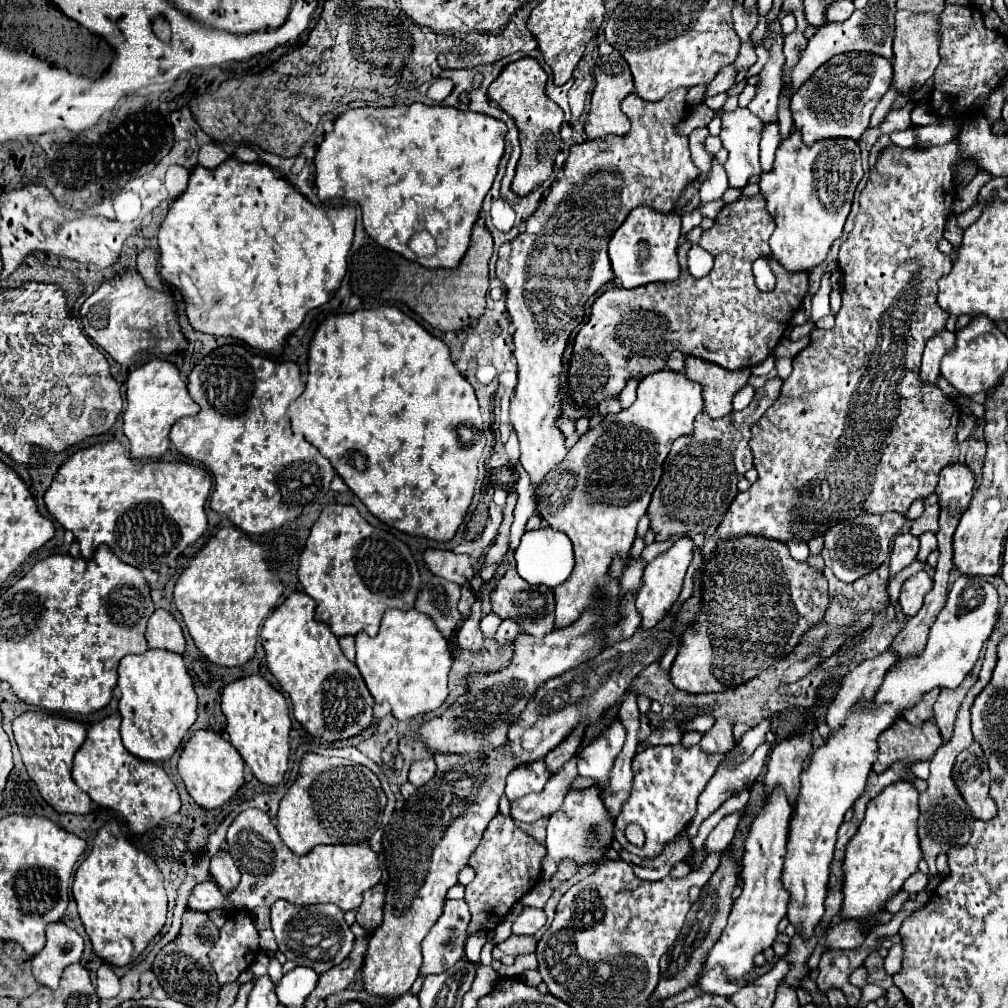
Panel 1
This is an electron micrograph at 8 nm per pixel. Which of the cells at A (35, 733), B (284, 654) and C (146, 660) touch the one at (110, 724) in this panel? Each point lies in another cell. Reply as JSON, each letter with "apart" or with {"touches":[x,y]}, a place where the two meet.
{"A":{"touches":[73,761]},"B":"apart","C":{"touches":[128,748]}}

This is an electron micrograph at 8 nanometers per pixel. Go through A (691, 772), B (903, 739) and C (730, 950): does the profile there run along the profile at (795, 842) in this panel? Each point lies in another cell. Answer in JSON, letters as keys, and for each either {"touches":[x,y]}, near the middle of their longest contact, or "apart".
{"A":"apart","B":{"touches":[877,741]},"C":{"touches":[785,855]}}

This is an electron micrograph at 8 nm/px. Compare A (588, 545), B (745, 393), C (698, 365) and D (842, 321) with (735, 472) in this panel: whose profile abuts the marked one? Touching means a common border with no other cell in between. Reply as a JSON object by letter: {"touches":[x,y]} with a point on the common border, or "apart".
{"A":{"touches":[667,457]},"B":{"touches":[748,404]},"C":{"touches":[716,418]},"D":{"touches":[758,420]}}

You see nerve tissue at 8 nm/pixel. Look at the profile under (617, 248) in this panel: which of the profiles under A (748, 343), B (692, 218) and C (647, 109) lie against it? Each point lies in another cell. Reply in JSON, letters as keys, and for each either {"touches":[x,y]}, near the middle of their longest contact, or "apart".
{"A":{"touches":[658,281]},"B":{"touches":[680,226]},"C":{"touches":[622,223]}}

